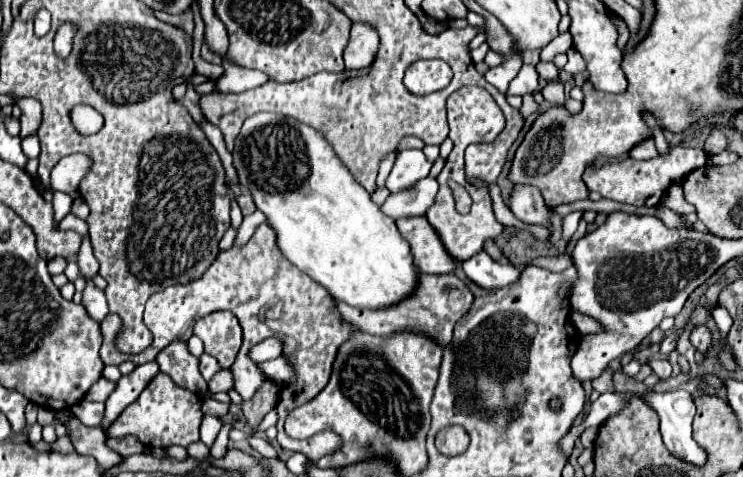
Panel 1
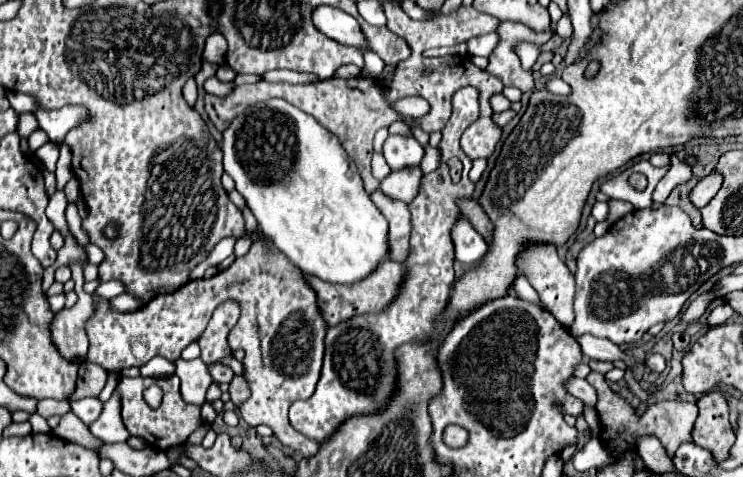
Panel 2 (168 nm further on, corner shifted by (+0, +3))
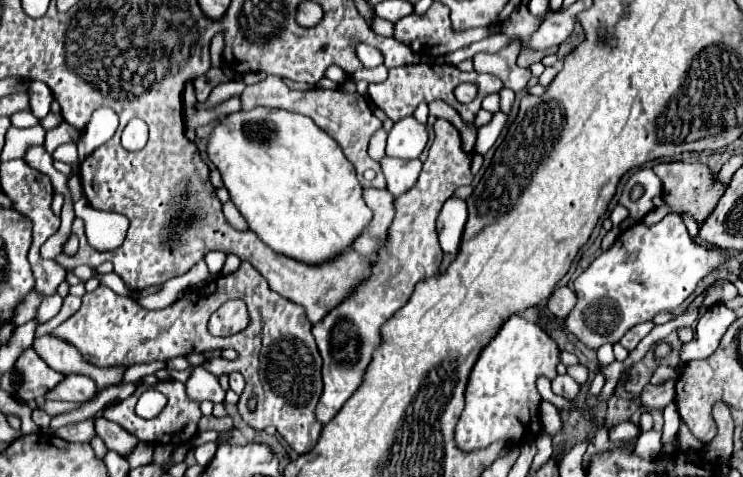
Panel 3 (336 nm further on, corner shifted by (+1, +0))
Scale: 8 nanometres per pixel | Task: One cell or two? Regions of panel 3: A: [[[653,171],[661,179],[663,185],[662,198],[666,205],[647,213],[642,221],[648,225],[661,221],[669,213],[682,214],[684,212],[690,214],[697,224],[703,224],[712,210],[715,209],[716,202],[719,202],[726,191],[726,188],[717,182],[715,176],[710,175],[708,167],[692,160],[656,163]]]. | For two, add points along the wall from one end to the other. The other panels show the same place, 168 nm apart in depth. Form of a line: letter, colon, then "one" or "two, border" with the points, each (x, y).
A: one

